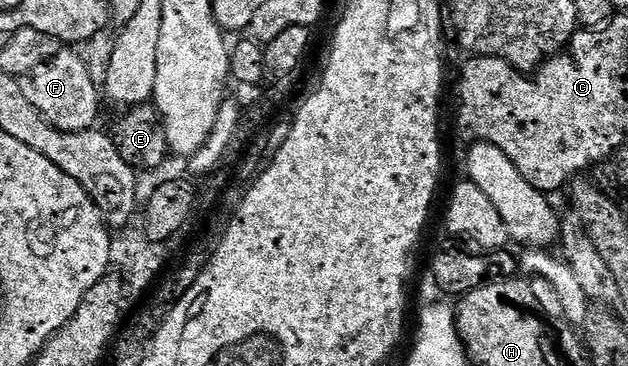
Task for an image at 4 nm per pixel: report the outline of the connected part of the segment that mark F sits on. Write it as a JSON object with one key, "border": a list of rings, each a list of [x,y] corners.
{"border":[[[61,48],[58,55],[38,67],[34,71],[19,78],[20,90],[30,103],[34,103],[36,110],[55,127],[62,131],[77,133],[93,128],[100,117],[100,101],[102,93],[98,88],[98,81],[92,78],[88,65],[79,57],[79,52],[71,48]]]}

